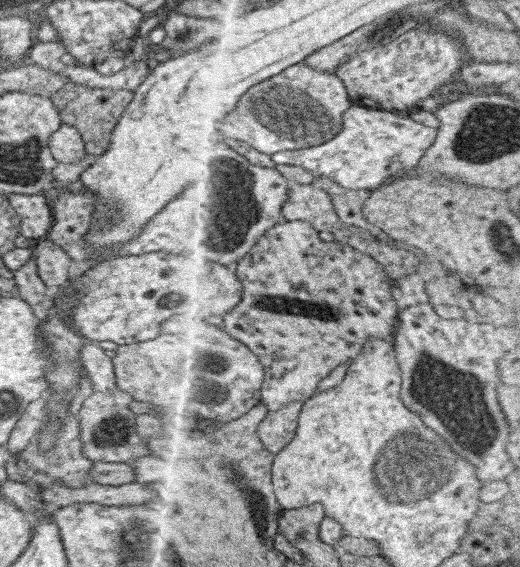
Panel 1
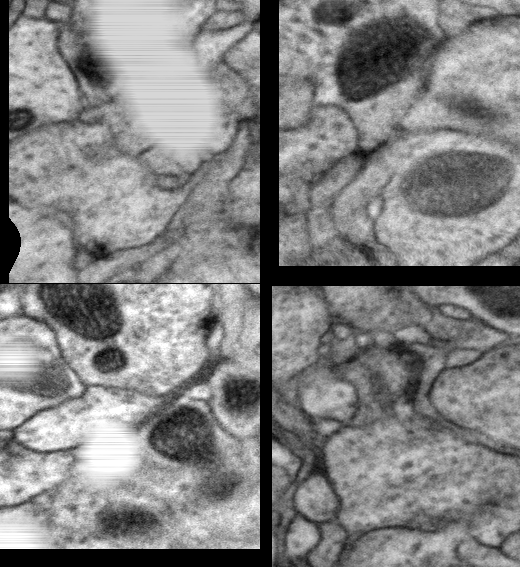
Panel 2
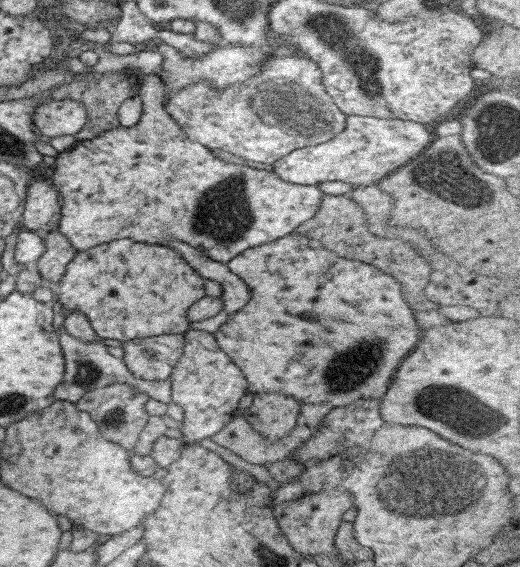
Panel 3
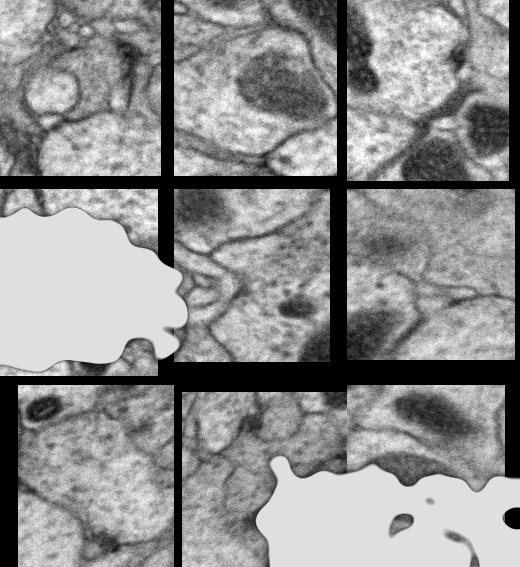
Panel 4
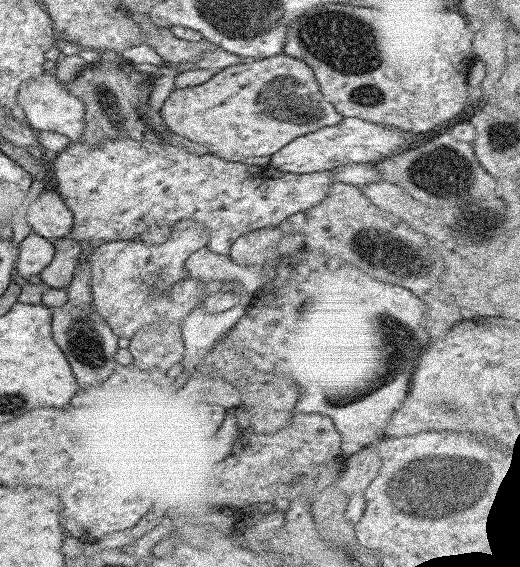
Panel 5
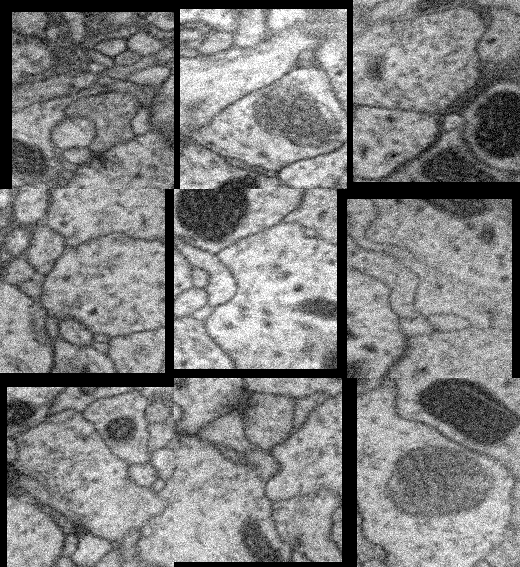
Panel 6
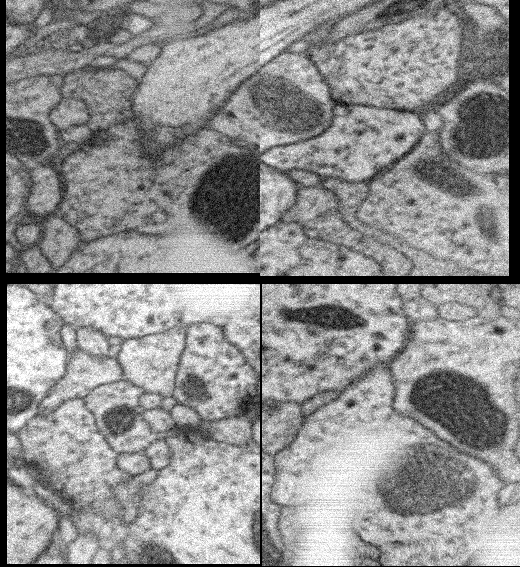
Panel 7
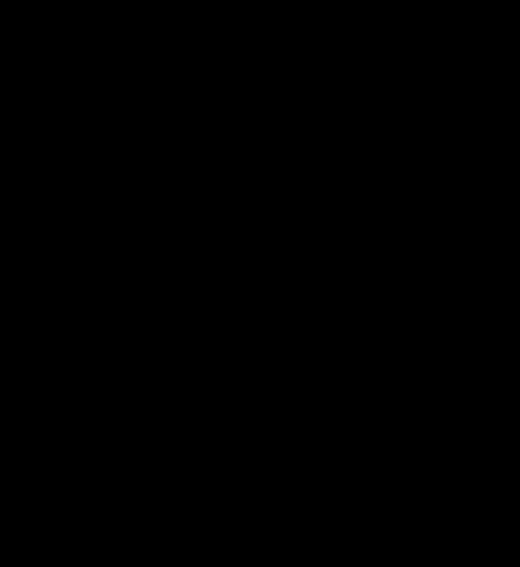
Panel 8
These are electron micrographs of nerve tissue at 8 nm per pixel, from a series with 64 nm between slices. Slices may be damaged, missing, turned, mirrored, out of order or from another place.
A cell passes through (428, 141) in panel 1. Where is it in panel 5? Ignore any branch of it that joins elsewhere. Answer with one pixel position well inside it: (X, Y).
(353, 141)

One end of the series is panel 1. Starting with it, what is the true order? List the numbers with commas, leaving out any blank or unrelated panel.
1, 7, 6, 3, 4, 2, 5

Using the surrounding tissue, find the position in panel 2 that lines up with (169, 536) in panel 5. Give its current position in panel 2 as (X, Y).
(186, 254)

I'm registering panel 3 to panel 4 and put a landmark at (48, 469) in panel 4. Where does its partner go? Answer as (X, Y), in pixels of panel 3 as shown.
(21, 464)

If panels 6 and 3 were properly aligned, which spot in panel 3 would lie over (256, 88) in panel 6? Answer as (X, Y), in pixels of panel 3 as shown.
(249, 80)

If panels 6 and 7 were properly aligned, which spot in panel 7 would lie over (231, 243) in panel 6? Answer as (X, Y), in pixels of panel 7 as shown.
(246, 242)

